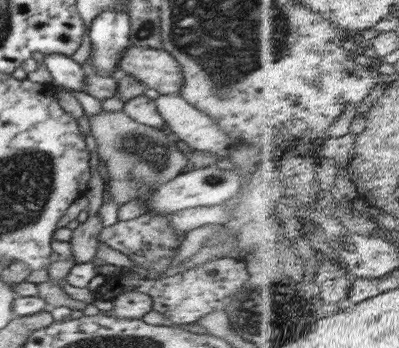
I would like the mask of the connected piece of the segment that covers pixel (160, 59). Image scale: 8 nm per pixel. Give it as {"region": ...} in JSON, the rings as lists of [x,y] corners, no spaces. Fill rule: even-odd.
{"region":[[[130,46],[123,51],[115,69],[135,77],[146,88],[156,89],[160,94],[178,94],[183,84],[178,62],[166,50]]]}

